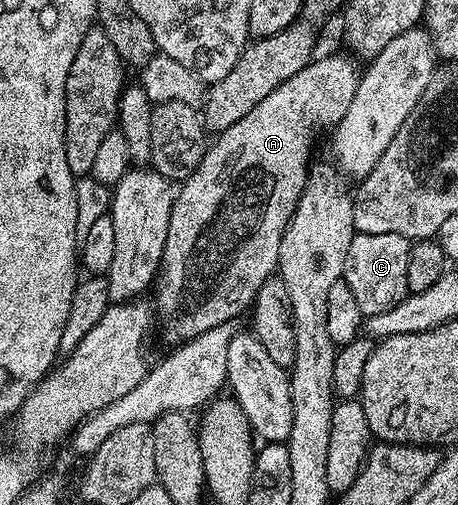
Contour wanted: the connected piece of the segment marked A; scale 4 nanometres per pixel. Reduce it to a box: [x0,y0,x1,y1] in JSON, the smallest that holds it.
[153,53,361,340]

